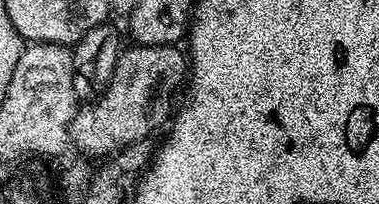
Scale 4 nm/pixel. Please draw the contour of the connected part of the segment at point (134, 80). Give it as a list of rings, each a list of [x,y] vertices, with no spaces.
[[[126,46],[117,56],[113,79],[104,93],[78,106],[73,114],[73,123],[69,126],[72,146],[77,146],[86,156],[112,156],[132,143],[144,143],[154,130],[153,123],[161,123],[165,118],[166,122],[174,114],[173,94],[186,79],[187,55],[180,46]]]

